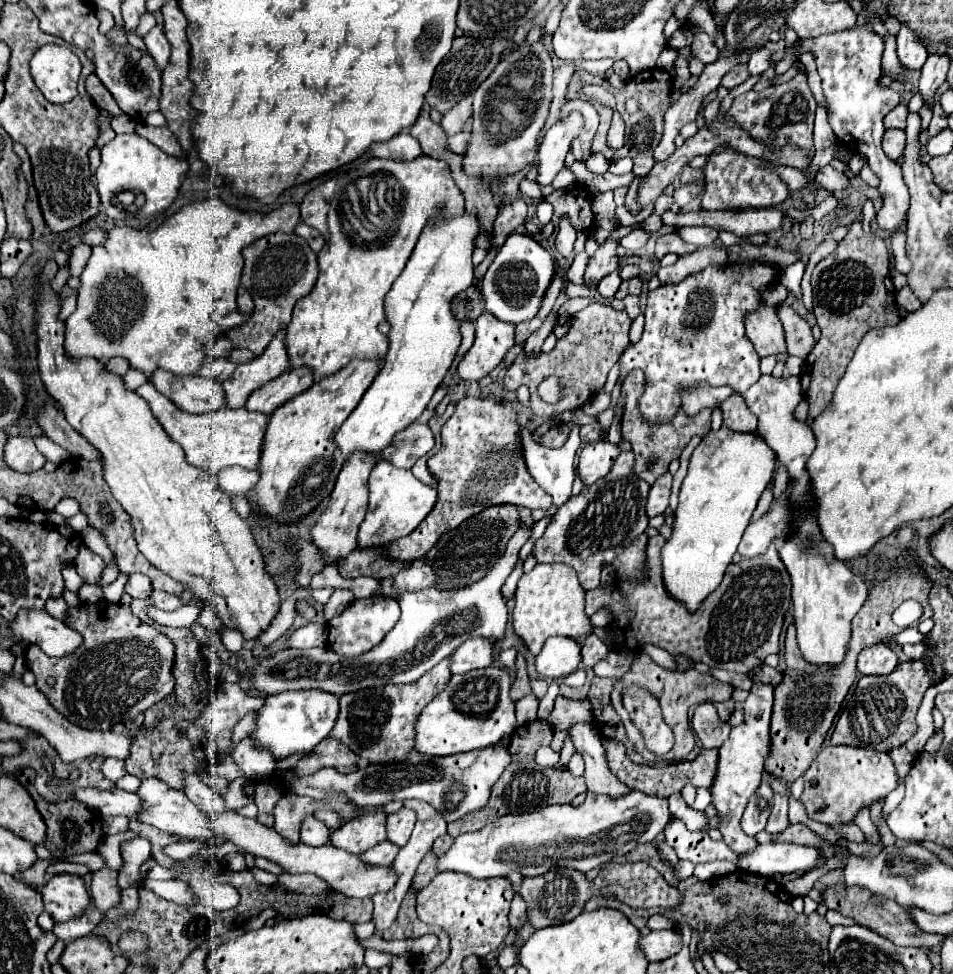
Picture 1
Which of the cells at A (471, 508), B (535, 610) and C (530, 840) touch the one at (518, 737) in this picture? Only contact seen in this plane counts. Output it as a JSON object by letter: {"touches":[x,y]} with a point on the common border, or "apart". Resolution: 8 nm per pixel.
{"A":"apart","B":"apart","C":{"touches":[512,814]}}

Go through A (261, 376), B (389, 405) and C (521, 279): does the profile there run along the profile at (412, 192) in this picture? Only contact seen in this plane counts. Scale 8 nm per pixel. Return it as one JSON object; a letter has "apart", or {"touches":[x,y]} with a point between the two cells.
{"A":{"touches":[285,349]},"B":{"touches":[405,265]},"C":"apart"}

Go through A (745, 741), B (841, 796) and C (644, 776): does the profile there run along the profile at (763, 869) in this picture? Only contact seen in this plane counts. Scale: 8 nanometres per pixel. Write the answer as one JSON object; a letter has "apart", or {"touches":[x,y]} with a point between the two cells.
{"A":{"touches":[749,851]},"B":"apart","C":"apart"}

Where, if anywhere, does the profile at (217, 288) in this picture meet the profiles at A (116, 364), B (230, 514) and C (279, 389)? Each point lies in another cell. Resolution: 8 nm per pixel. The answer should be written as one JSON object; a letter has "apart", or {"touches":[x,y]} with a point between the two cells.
{"A":{"touches":[121,357]},"B":{"touches":[78,359]},"C":"apart"}

